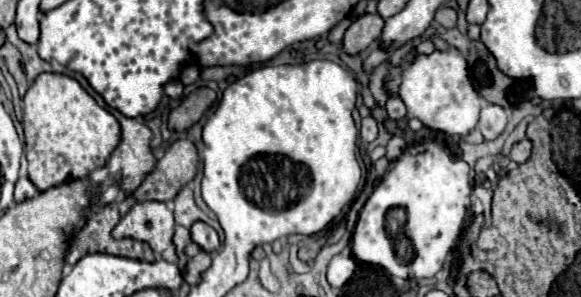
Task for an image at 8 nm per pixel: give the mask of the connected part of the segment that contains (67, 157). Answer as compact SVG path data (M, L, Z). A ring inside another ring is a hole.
M40 74L22 102L28 178L40 192L88 178L92 170L108 164L108 156L112 156L112 148L120 140L120 124L76 80L64 74Z

